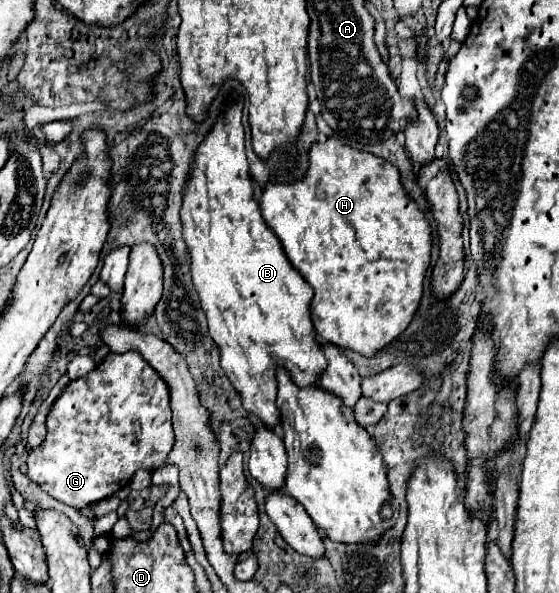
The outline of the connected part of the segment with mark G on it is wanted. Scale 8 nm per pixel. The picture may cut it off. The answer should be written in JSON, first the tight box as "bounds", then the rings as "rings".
{"bounds":[27,352,173,510],"rings":[[[139,352],[109,354],[101,366],[65,386],[63,394],[47,414],[47,438],[37,448],[29,450],[27,476],[51,498],[81,510],[125,488],[139,468],[157,470],[165,466],[173,442],[171,408],[163,380],[155,376],[155,370],[139,356]]]}

